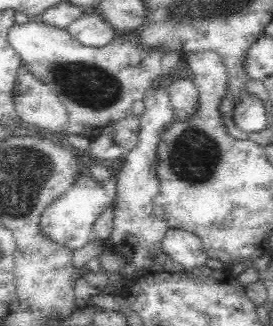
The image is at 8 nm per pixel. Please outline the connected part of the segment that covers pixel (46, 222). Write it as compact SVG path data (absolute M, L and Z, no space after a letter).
M111 173L105 180L95 180L93 174L79 174L73 185L43 212L40 225L44 232L62 246L77 250L89 243L91 227L97 218L114 203L118 175Z

